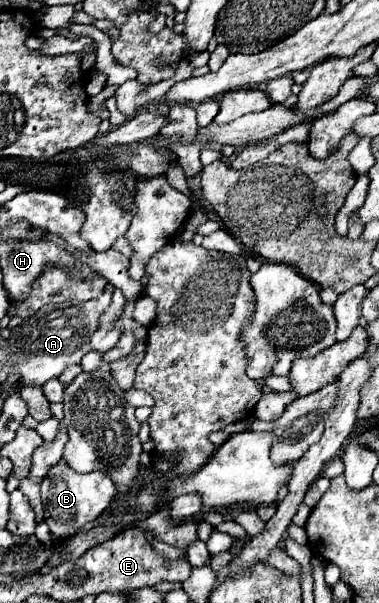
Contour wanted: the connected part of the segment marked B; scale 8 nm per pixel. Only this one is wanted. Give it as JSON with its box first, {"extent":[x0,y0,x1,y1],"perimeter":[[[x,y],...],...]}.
{"extent":[42,458,116,538],"perimeter":[[[64,458],[56,462],[50,470],[48,476],[42,480],[42,502],[44,502],[44,518],[46,524],[50,526],[50,532],[56,538],[70,538],[78,532],[88,522],[94,522],[114,500],[116,488],[104,472],[72,472],[68,464],[64,464]]]}

